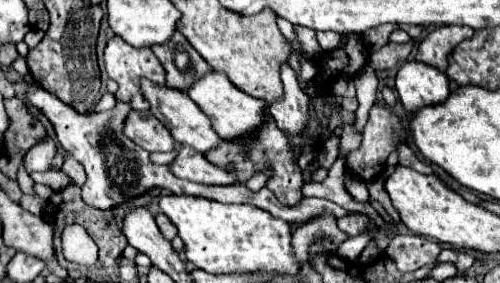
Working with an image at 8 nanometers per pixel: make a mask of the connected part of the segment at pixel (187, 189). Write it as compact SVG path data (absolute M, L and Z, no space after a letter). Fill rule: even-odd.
M36 83L28 85L28 89L30 89L28 103L38 107L40 111L44 111L44 115L52 121L56 137L58 137L60 145L64 147L64 151L68 151L76 161L82 163L82 167L86 171L86 183L82 185L82 199L84 199L84 203L88 203L94 209L112 211L114 207L130 201L132 197L144 195L150 189L166 189L172 195L196 195L196 197L204 197L204 199L212 199L212 201L220 201L220 203L250 203L250 205L260 207L260 209L268 211L270 215L284 219L288 223L304 223L312 215L318 215L324 211L328 211L336 217L342 217L348 213L346 209L342 209L340 205L336 205L328 199L304 197L296 207L284 207L272 195L272 191L266 187L262 191L254 193L244 183L236 183L234 187L208 187L208 185L192 183L186 179L178 179L176 175L172 175L168 165L152 163L148 151L144 151L142 147L138 147L132 139L128 139L124 135L124 121L126 121L128 113L132 111L132 107L128 103L122 103L116 99L116 105L108 111L82 115L82 113L74 111L70 105L62 103L56 95L38 87Z

